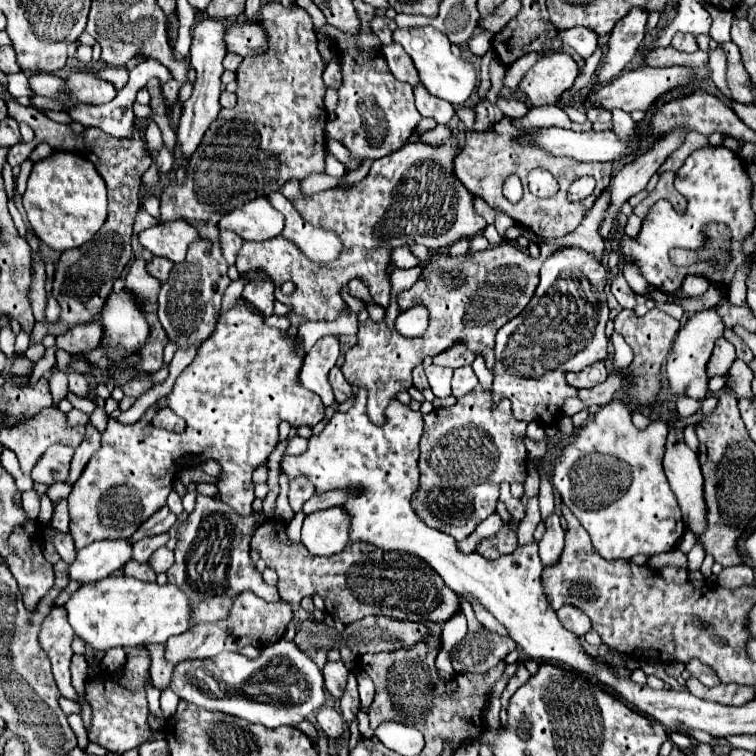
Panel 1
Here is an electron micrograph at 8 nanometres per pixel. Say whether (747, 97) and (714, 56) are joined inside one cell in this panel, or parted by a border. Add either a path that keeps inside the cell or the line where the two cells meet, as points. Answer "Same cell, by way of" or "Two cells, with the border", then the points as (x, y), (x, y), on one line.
Two cells, with the border (722, 46), (723, 51), (726, 55), (727, 62), (726, 84), (729, 88), (729, 91), (731, 92), (732, 100)

